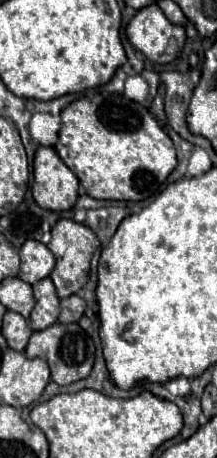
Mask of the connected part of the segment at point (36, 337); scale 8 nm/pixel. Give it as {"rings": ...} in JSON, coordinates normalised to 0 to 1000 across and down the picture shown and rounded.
{"rings":[[[253,705],[235,714],[217,714],[198,723],[161,723],[143,731],[115,775],[134,784],[152,784],[152,779],[207,784],[235,801],[235,828],[272,841],[318,841],[336,832],[410,823],[429,793],[438,793],[438,753],[429,753],[419,736],[355,705],[318,705],[318,710]]]}

